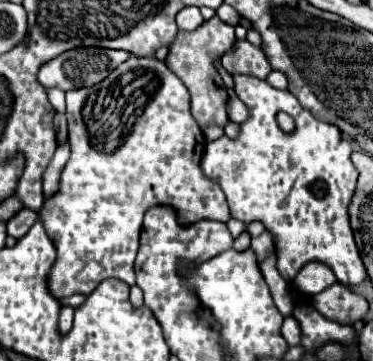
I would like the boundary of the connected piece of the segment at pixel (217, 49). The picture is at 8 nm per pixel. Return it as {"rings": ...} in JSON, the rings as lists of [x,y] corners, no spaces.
{"rings":[[[218,16],[206,20],[200,28],[194,32],[178,32],[176,40],[170,46],[170,52],[166,56],[166,66],[184,82],[184,86],[190,92],[190,110],[194,120],[202,130],[208,126],[220,126],[224,128],[228,124],[228,92],[222,84],[220,72],[214,66],[214,62],[234,44],[234,28],[226,22],[222,22]]]}

